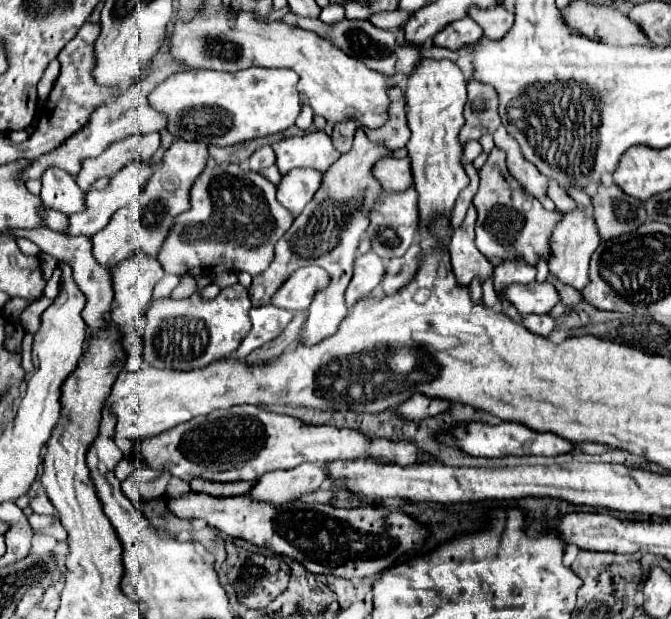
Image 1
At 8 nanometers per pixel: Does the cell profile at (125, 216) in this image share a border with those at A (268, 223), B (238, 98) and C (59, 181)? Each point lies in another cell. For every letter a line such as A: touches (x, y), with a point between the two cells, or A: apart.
A: touches (179, 213)
B: touches (192, 139)
C: apart

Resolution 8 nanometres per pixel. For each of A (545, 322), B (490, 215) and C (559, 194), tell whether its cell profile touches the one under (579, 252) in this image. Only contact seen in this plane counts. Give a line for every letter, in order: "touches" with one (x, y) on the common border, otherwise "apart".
A: apart
B: touches (549, 236)
C: touches (569, 210)

